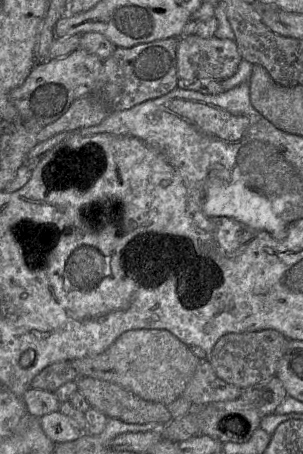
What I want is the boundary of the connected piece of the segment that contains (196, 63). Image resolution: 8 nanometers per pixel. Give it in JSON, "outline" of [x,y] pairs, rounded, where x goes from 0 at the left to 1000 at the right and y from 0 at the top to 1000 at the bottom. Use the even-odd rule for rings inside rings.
{"outline":[[[634,77],[584,95],[581,154],[601,176],[743,176],[782,159],[795,134],[772,88]]]}

